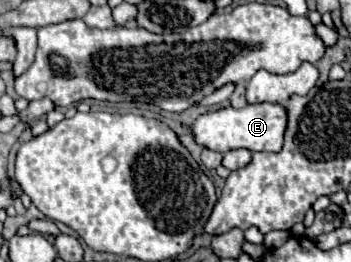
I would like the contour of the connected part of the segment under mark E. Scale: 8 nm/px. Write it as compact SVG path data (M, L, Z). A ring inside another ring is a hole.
M257 103L245 105L243 109L221 109L213 113L201 115L193 125L193 137L199 145L209 147L211 151L227 153L233 149L249 149L249 151L281 151L283 147L283 131L287 127L287 107L277 103Z

